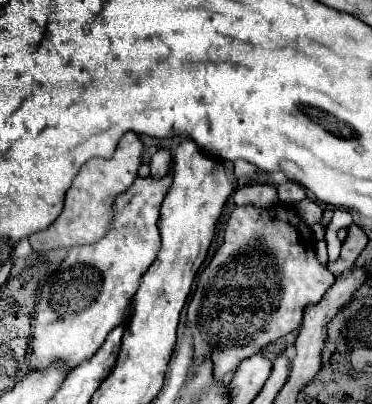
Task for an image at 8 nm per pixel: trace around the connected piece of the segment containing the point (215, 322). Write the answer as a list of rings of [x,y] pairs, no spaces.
[[[276,203],[266,209],[256,205],[234,207],[226,223],[224,241],[222,245],[218,245],[214,257],[200,273],[196,291],[186,309],[186,327],[192,333],[194,351],[194,363],[188,375],[194,373],[196,365],[200,367],[206,359],[210,359],[212,375],[216,377],[216,381],[224,381],[244,359],[262,353],[266,345],[300,327],[304,307],[308,303],[318,303],[334,281],[334,275],[318,263],[314,243],[316,241],[312,237],[312,229],[300,219],[294,205]]]

